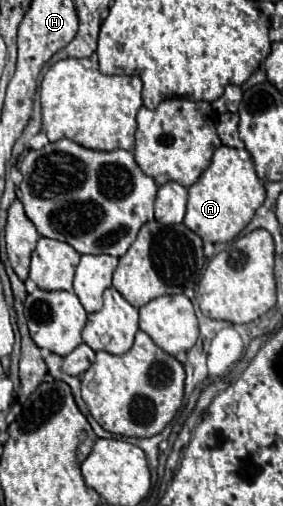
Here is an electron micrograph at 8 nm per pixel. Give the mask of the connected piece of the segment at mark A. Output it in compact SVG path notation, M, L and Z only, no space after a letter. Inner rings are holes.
M221 145L213 155L211 165L199 177L199 181L189 187L187 213L183 223L193 229L203 241L225 243L239 235L239 231L253 219L257 207L263 201L265 187L263 181L255 175L251 155L247 151Z

